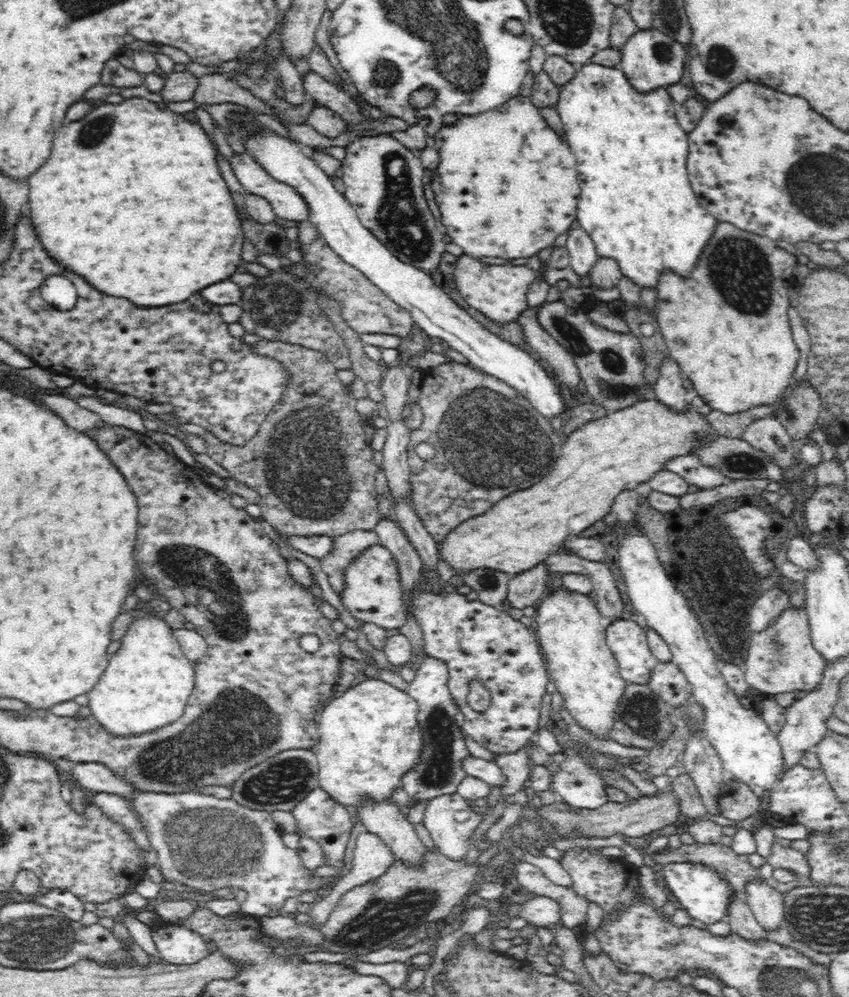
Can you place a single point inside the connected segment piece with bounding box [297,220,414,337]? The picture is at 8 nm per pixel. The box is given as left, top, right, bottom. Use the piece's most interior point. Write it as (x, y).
(364, 306)

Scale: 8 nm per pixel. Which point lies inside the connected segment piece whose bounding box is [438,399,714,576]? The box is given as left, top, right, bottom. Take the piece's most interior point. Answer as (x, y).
(600, 459)

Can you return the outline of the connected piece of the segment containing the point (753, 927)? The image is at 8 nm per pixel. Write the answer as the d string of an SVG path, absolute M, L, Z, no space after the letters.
M734 894L732 902L728 906L728 914L723 918L730 924L732 933L742 936L753 942L766 941L768 939L767 931L756 920L752 909L745 903L741 894Z

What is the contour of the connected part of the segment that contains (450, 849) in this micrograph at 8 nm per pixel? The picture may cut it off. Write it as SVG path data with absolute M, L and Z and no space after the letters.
M456 794L438 796L426 802L422 823L428 830L437 849L450 860L462 860L468 852L468 840L475 828L483 820L480 813L472 810L466 799Z

